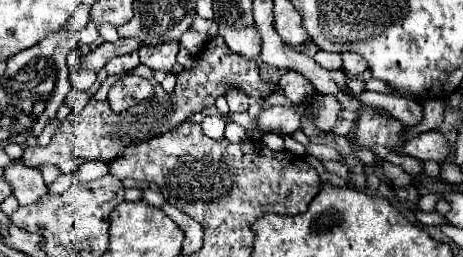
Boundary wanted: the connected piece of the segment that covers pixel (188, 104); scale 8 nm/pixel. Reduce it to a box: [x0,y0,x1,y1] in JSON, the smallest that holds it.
[22,36,278,172]

